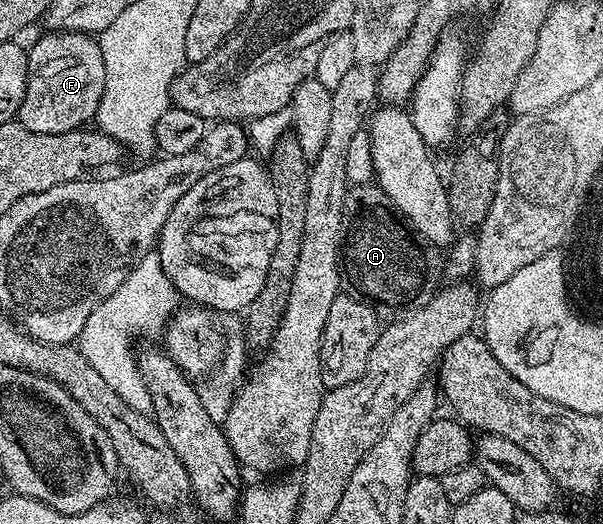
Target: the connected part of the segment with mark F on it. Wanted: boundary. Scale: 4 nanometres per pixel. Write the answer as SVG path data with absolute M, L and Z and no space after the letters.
M44 31L44 36L27 53L25 98L17 113L18 123L37 134L65 134L82 129L94 121L101 94L105 94L105 58L94 35L86 32Z

